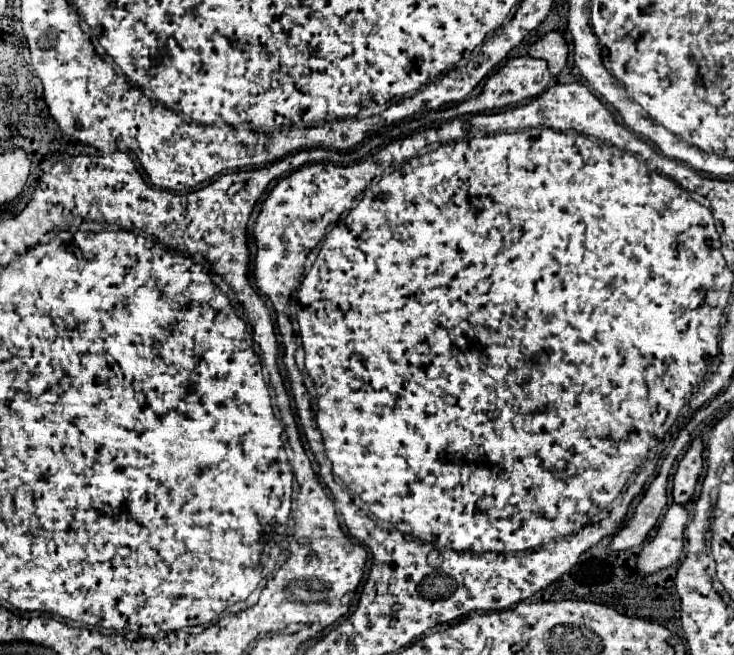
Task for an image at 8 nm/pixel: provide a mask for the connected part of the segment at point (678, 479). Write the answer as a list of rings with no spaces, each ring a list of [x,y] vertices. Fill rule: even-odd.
[[[696,437],[690,445],[690,449],[686,451],[686,455],[682,457],[676,475],[674,475],[674,487],[672,487],[672,495],[674,495],[674,503],[686,505],[696,489],[696,481],[702,473],[702,451],[704,451],[704,441],[700,437]]]

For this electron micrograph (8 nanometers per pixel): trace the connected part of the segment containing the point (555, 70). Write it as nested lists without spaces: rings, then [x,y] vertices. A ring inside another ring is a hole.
[[[556,31],[546,33],[542,39],[538,39],[530,51],[530,57],[538,57],[544,59],[548,63],[548,69],[552,75],[558,75],[564,67],[566,67],[566,59],[568,59],[568,43],[564,41],[564,37]]]

